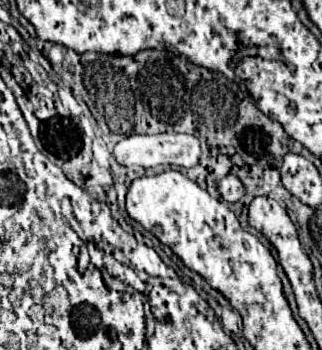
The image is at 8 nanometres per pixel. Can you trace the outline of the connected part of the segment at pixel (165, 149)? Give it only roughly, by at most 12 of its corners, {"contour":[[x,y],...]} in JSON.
{"contour":[[191,134],[127,136],[115,150],[123,166],[199,162]]}

